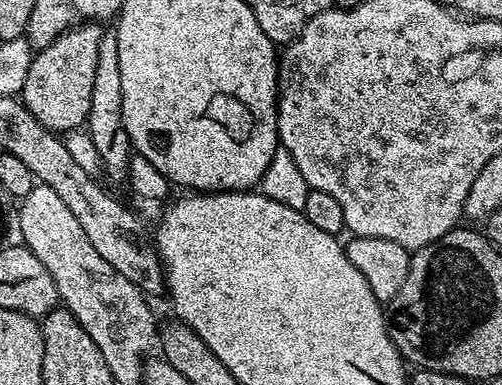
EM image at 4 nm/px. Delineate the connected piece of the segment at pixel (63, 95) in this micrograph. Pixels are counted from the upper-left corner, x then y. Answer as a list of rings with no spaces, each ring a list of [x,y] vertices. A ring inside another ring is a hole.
[[[98,24],[75,25],[49,43],[49,47],[32,56],[21,100],[47,129],[66,131],[80,128],[86,122],[93,96],[93,78],[97,75],[97,47],[101,47],[102,34],[103,29]]]

